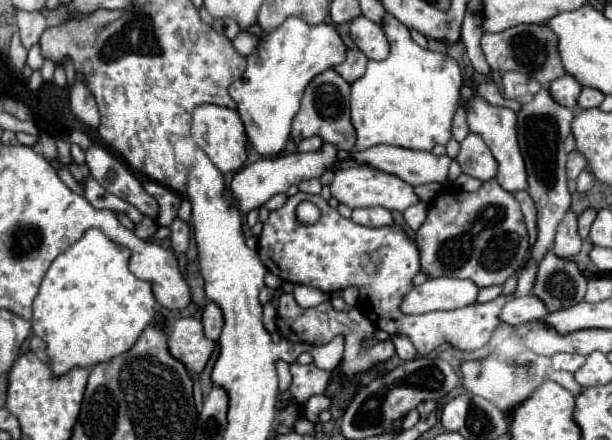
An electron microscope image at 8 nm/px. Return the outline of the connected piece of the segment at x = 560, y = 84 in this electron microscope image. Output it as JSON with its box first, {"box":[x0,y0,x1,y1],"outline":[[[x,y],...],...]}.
{"box":[548,75,582,109],"outline":[[[562,75],[562,79],[554,79],[554,83],[550,83],[548,89],[556,103],[568,109],[576,109],[576,99],[580,95],[582,85],[572,75]]]}

